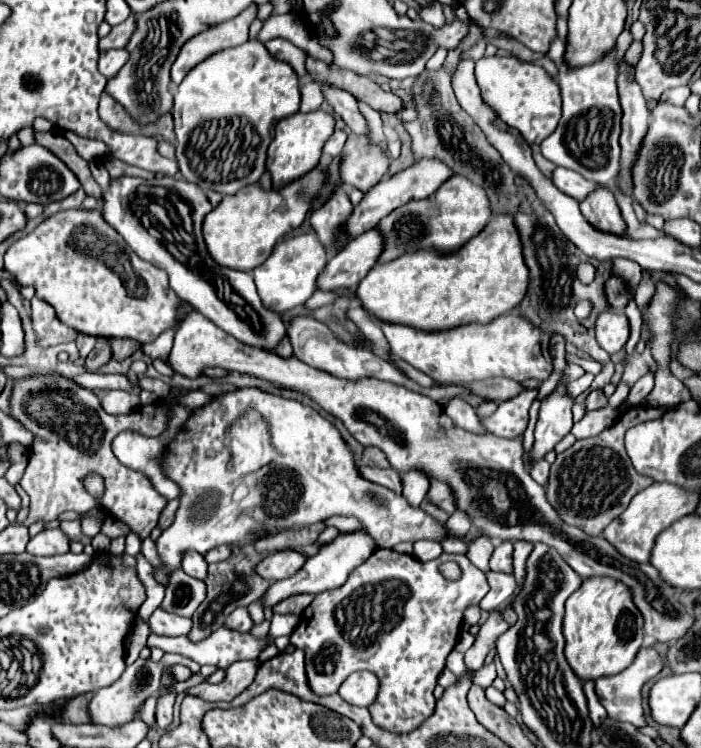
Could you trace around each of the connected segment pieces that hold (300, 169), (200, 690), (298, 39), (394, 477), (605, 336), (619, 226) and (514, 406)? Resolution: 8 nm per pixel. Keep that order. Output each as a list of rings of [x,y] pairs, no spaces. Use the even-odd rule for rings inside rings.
[[[323,109],[311,111],[311,113],[293,113],[293,117],[285,117],[275,125],[275,137],[267,151],[267,171],[273,177],[275,187],[283,187],[291,183],[295,177],[301,177],[303,173],[311,171],[323,153],[323,145],[333,135],[335,129],[335,117],[331,113],[325,113]]]
[[[239,661],[227,669],[227,677],[221,683],[217,685],[201,683],[187,689],[187,693],[195,693],[197,697],[203,697],[207,701],[231,701],[253,681],[255,673],[257,673],[257,661],[243,661],[243,663]]]
[[[293,13],[275,15],[275,17],[269,17],[263,23],[263,29],[257,33],[257,41],[265,43],[265,41],[269,41],[273,37],[285,37],[293,45],[303,49],[305,53],[311,53],[311,57],[323,57],[327,63],[333,63],[331,61],[331,53],[323,51],[321,45],[317,45],[315,37],[307,29],[307,25]]]
[[[357,465],[359,475],[371,483],[377,483],[381,487],[387,487],[395,493],[401,493],[401,481],[399,481],[399,473],[395,473],[395,469],[379,469],[379,467],[367,467],[367,465]]]
[[[613,311],[601,313],[595,323],[595,335],[599,345],[609,355],[615,355],[623,349],[623,345],[629,339],[629,321],[625,315],[619,315]]]
[[[595,189],[595,197],[587,197],[587,201],[581,201],[581,213],[583,217],[603,233],[613,235],[625,235],[627,225],[621,217],[619,207],[615,205],[615,197],[607,193],[607,189]]]
[[[521,391],[517,397],[501,401],[499,409],[483,419],[483,425],[497,437],[517,437],[529,421],[529,407],[537,399],[537,391]]]

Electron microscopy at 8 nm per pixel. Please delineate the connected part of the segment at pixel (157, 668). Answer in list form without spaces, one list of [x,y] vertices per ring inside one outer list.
[[[169,653],[169,661],[158,661],[154,662],[151,659],[137,659],[135,663],[131,663],[125,673],[119,677],[119,681],[115,681],[113,685],[109,687],[103,687],[99,689],[91,703],[87,705],[87,711],[89,711],[89,719],[93,725],[105,725],[105,727],[121,727],[129,721],[133,721],[137,717],[137,711],[143,707],[143,703],[157,695],[155,691],[159,689],[161,685],[161,675],[163,675],[163,669],[167,665],[185,665],[190,668],[193,673],[199,672],[201,666],[195,661],[186,658],[184,656]]]

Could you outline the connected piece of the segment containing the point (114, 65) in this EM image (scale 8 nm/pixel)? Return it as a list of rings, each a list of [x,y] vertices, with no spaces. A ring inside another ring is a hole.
[[[123,49],[101,51],[99,53],[99,71],[105,77],[113,77],[121,69],[123,61],[127,61],[127,51],[123,51]]]

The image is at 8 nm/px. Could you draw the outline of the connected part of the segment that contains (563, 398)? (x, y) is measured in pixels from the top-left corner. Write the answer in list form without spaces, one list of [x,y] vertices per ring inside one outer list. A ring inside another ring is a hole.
[[[565,383],[557,385],[557,389],[543,401],[539,411],[539,421],[535,427],[535,443],[529,453],[525,453],[523,461],[535,465],[541,461],[555,445],[571,431],[573,415],[571,415],[573,401],[565,395]]]

